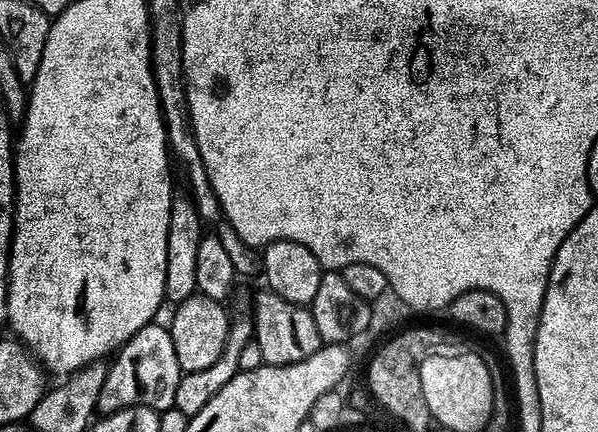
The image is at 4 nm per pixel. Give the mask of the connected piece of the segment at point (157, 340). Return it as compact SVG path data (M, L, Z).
M160 322L143 326L143 330L134 334L112 357L96 411L108 414L142 404L163 413L173 407L175 389L179 387L182 375L179 358L175 358L175 342L171 342L168 327Z

